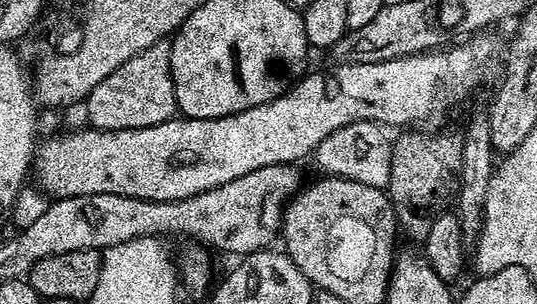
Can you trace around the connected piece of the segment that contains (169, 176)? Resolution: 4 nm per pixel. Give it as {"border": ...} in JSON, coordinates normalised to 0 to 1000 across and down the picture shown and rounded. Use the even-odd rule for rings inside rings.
{"border":[[[877,115],[877,132],[870,145],[853,145],[847,158],[838,158],[832,171],[821,164],[803,164],[778,171],[771,181],[745,184],[730,191],[726,201],[678,204],[676,211],[628,211],[615,217],[609,237],[577,237],[562,266],[542,273],[533,299],[512,329],[501,329],[495,342],[469,349],[453,368],[412,382],[400,395],[358,395],[352,388],[326,388],[307,395],[291,414],[268,414],[266,421],[248,421],[246,428],[201,428],[186,434],[181,421],[158,418],[151,428],[115,428],[110,447],[93,447],[69,477],[63,503],[60,543],[61,576],[71,576],[69,615],[76,622],[88,648],[114,651],[119,645],[169,645],[171,638],[223,638],[225,645],[244,645],[263,658],[341,658],[352,645],[372,638],[380,625],[395,625],[402,612],[417,612],[417,599],[432,599],[432,586],[449,586],[454,572],[469,572],[469,559],[484,559],[484,546],[514,546],[516,539],[553,543],[555,526],[562,526],[579,510],[611,441],[633,428],[633,414],[648,414],[655,401],[678,401],[693,395],[698,408],[724,414],[724,408],[749,408],[741,414],[786,414],[791,395],[801,395],[808,382],[814,355],[831,355],[836,342],[853,342],[881,289],[890,289],[898,276],[898,260],[905,250],[905,220],[912,211],[912,181],[920,158],[901,125],[903,115]]]}

